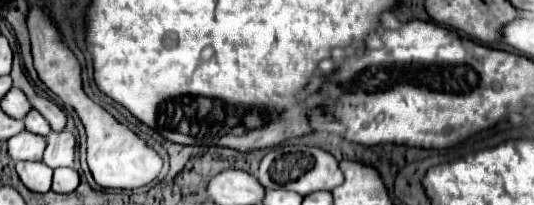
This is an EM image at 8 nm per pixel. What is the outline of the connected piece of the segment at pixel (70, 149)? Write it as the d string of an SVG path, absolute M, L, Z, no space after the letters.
M70 131L50 133L46 137L46 149L44 149L42 161L52 169L64 167L64 165L70 167L74 161L74 145L76 145L76 139Z

